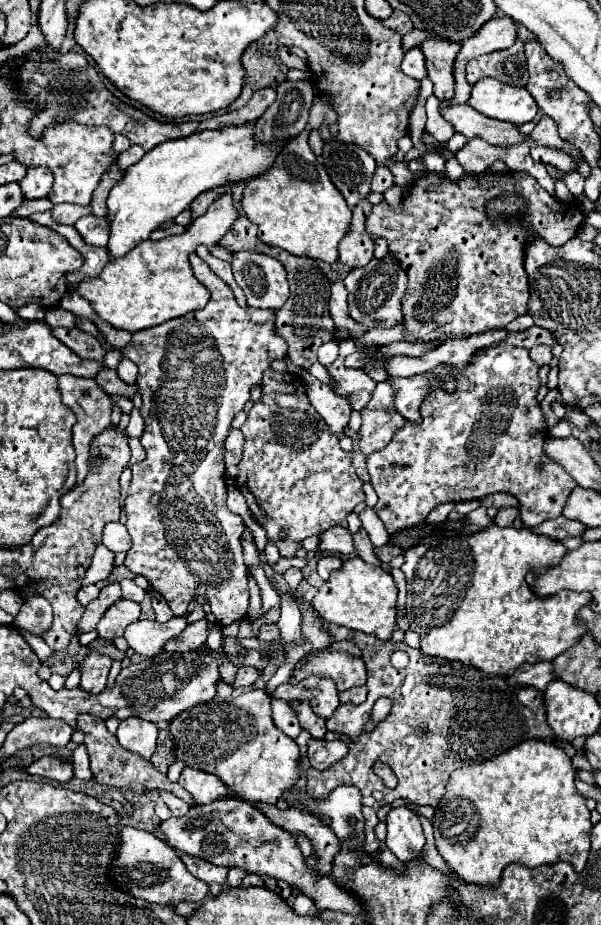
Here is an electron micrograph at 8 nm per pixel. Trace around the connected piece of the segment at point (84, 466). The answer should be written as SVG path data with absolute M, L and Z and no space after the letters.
M64 374L58 378L58 390L62 394L62 402L74 410L78 422L74 426L74 448L76 448L76 470L78 470L78 484L82 484L82 478L86 478L88 472L88 444L90 440L102 432L110 424L110 410L114 402L106 392L102 392L96 386L94 378L76 378L70 374Z

